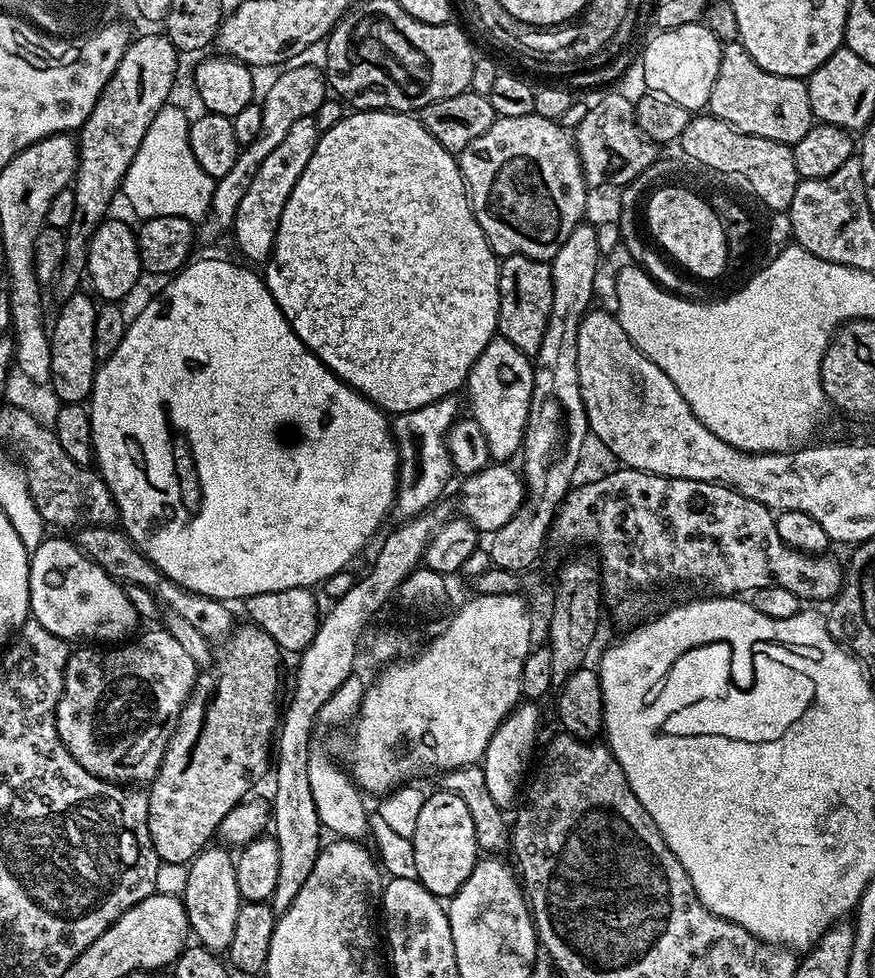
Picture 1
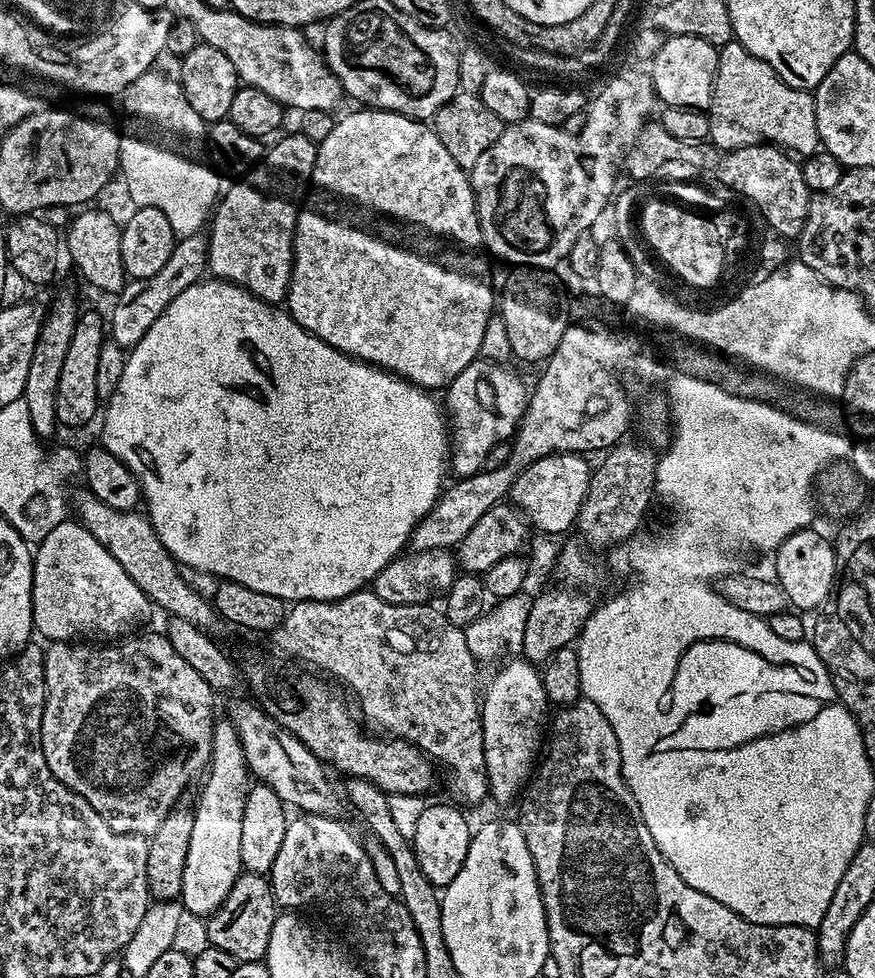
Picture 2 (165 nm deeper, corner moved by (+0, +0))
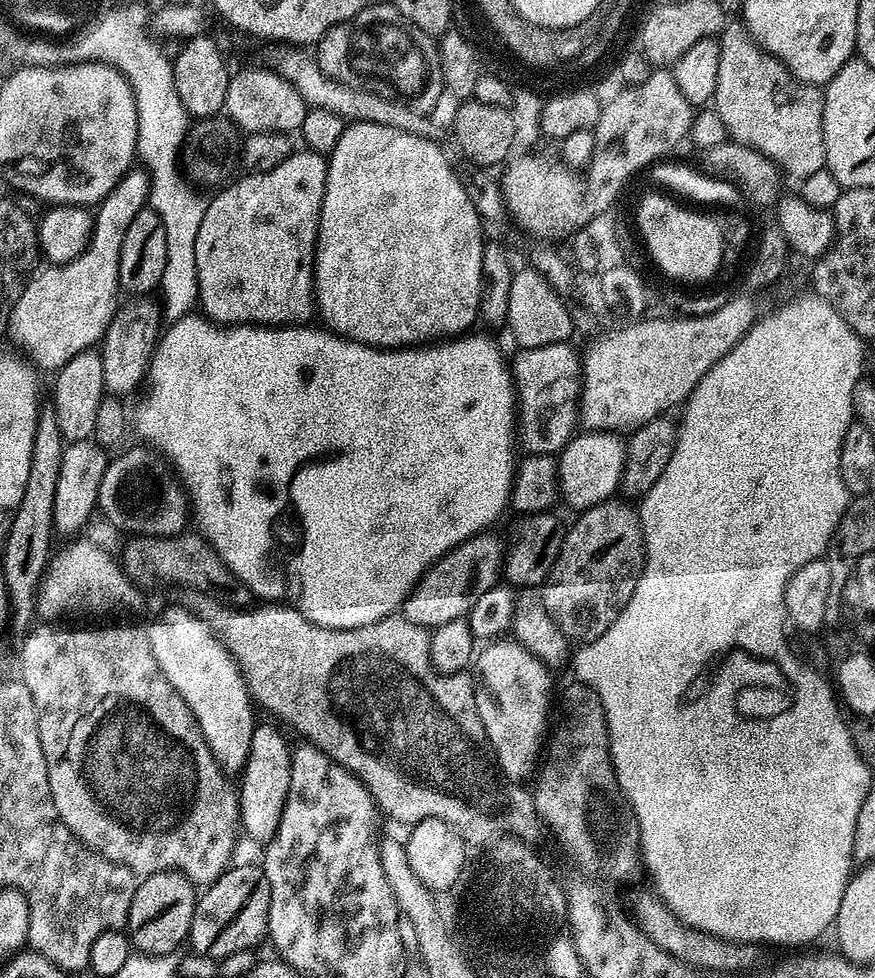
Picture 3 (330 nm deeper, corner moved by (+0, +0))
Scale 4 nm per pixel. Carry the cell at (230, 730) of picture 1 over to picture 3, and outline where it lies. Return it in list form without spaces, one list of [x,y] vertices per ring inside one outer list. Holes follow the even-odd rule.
[[[155,872],[143,877],[134,890],[126,925],[131,947],[142,956],[173,955],[176,947],[187,941],[197,899],[197,885],[181,872]]]

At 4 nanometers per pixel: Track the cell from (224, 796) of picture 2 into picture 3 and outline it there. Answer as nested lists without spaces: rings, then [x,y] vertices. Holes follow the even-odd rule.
[[[171,606],[146,631],[154,658],[170,686],[190,706],[200,727],[200,733],[213,758],[226,774],[243,773],[250,754],[250,738],[254,727],[254,701],[232,655],[220,645],[220,640],[194,614],[179,606]]]

